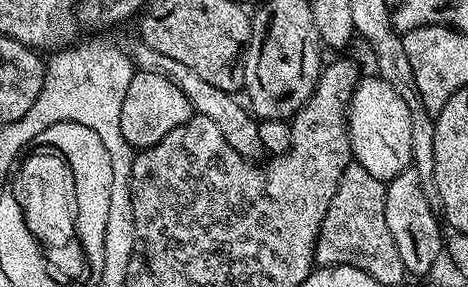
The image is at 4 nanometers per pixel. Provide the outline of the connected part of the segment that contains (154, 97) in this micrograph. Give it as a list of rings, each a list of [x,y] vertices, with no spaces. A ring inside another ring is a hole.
[[[136,71],[135,77],[129,82],[129,90],[125,90],[125,102],[121,102],[119,135],[122,143],[128,144],[131,150],[142,150],[161,142],[161,138],[165,138],[165,134],[169,134],[171,130],[177,130],[177,126],[189,122],[189,118],[196,115],[197,108],[191,105],[190,98],[179,88],[181,87],[178,83],[170,81],[169,78],[162,77],[160,74]]]

